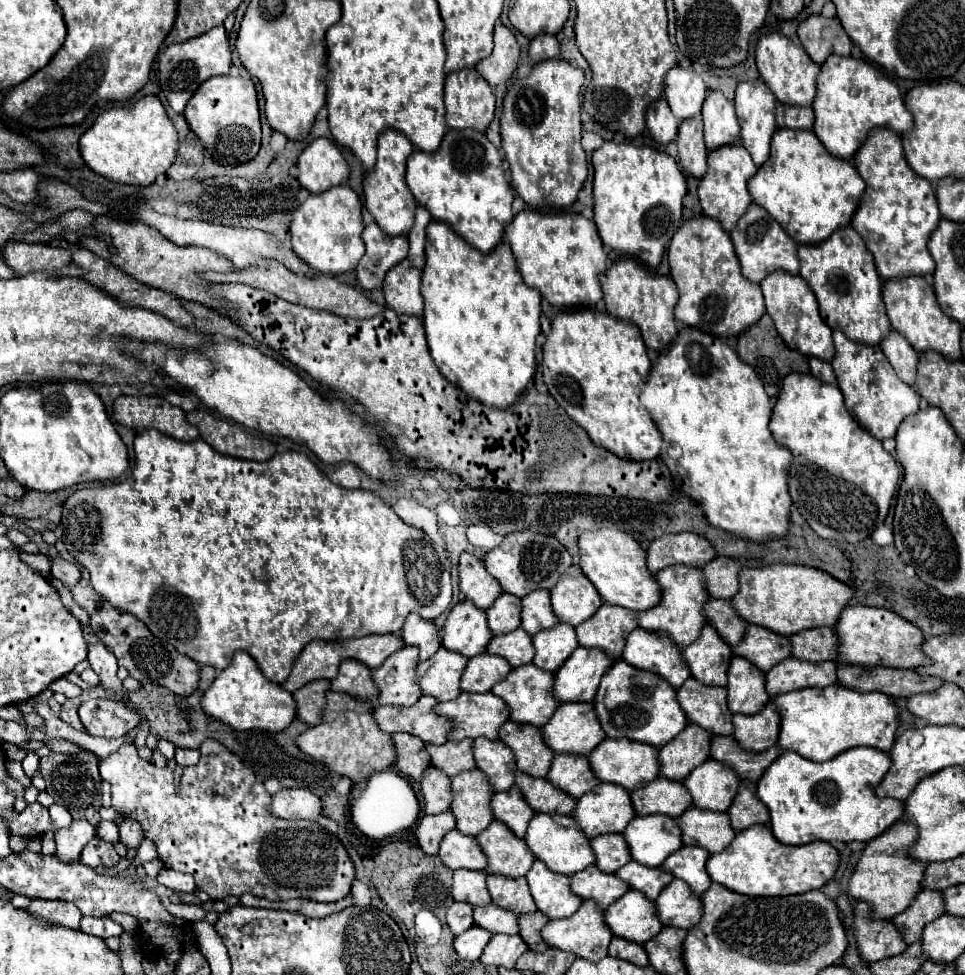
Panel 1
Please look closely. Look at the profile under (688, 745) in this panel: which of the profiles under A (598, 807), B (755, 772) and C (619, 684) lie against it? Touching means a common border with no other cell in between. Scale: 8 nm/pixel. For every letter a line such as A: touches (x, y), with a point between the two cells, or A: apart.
A: apart
B: touches (710, 746)
C: touches (675, 736)

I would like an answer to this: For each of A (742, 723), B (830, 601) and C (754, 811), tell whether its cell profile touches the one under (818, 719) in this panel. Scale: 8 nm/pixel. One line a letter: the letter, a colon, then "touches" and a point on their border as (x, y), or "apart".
A: touches (780, 719)
B: apart
C: apart

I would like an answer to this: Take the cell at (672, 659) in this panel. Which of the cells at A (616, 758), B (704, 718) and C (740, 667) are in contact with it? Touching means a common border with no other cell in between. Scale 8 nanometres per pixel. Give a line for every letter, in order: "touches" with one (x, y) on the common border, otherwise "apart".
A: apart
B: touches (683, 682)
C: apart

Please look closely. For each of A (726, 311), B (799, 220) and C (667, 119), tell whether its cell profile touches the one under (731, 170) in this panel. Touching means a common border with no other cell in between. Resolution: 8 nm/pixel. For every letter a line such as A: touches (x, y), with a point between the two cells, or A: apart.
A: touches (717, 219)
B: touches (747, 186)
C: apart

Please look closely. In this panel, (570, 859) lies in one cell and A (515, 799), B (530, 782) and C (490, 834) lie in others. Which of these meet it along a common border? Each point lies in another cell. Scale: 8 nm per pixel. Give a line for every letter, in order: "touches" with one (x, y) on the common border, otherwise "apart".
A: touches (527, 825)
B: touches (554, 813)
C: touches (530, 848)

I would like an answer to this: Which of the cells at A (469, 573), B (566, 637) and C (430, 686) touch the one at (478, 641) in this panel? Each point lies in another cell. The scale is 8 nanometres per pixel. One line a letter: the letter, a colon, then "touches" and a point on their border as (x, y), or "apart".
A: touches (474, 603)
B: apart
C: touches (455, 651)

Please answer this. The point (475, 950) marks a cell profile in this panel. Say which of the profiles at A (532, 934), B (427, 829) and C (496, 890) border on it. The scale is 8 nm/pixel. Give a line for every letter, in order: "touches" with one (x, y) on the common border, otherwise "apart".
A: apart
B: apart
C: apart

